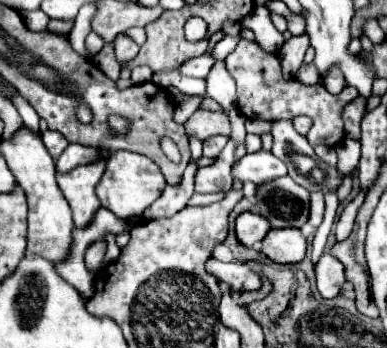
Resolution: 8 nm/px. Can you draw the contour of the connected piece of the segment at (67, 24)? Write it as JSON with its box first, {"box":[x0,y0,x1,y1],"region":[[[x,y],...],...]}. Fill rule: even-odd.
{"box":[47,19,73,35],"region":[[[51,19],[47,25],[49,33],[57,33],[57,35],[69,35],[73,29],[73,21],[59,21],[59,19]]]}

